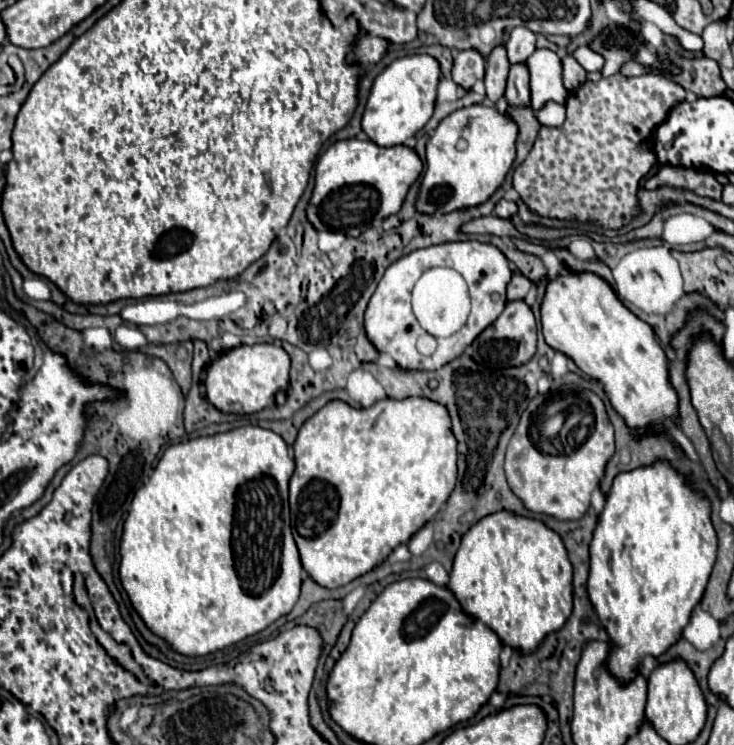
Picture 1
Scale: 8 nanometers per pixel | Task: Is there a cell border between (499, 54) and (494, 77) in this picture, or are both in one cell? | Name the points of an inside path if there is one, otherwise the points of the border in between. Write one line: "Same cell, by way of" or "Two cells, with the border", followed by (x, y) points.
Same cell, by way of (499, 75)

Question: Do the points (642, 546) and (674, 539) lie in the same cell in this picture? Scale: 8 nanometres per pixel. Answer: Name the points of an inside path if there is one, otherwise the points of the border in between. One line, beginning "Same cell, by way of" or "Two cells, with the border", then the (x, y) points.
Same cell, by way of (657, 539)

